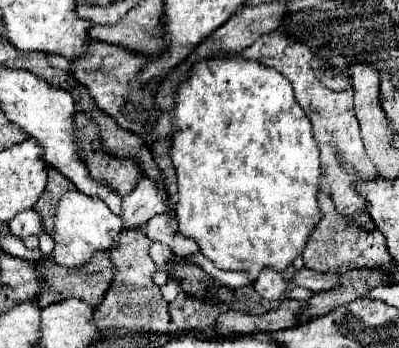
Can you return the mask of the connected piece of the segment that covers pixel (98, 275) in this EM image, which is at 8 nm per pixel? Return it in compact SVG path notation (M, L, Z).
M107 252L95 254L93 262L89 262L83 268L75 268L75 270L67 270L63 266L55 264L55 262L45 262L43 266L35 264L35 268L39 272L43 272L43 278L47 278L47 290L43 290L43 294L35 302L39 308L51 306L55 302L63 302L67 298L81 298L83 302L87 302L87 304L91 304L95 308L95 306L101 304L103 296L107 294L107 288L109 288L109 284L113 280L113 274L115 274L115 266L113 266L113 262L111 262Z

